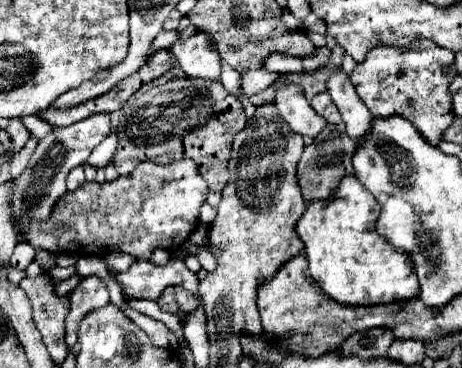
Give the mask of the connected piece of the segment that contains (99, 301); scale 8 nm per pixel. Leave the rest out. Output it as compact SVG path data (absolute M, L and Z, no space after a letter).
M87 276L77 284L77 288L71 292L69 300L71 300L71 310L65 318L65 342L69 346L73 346L77 342L79 322L89 312L109 304L109 290L101 278Z

